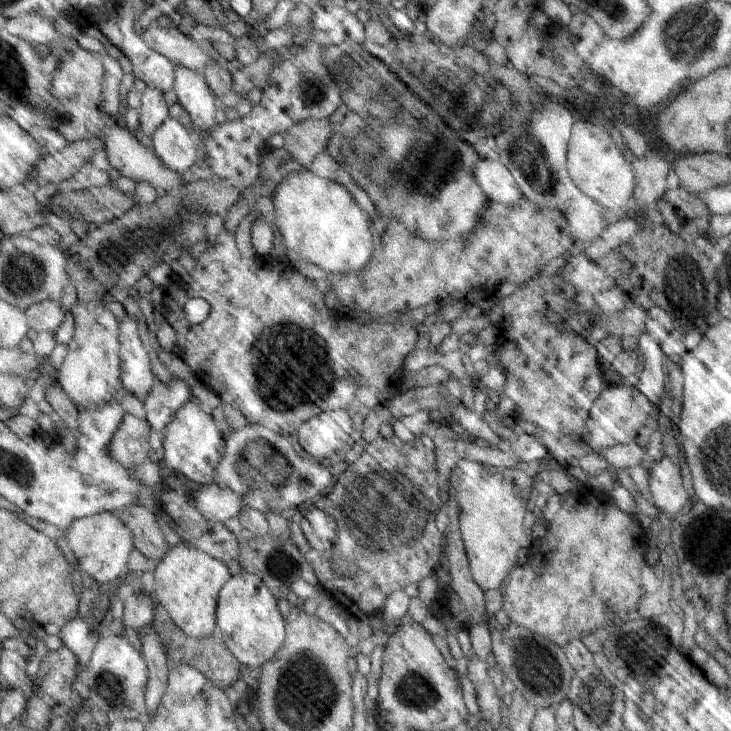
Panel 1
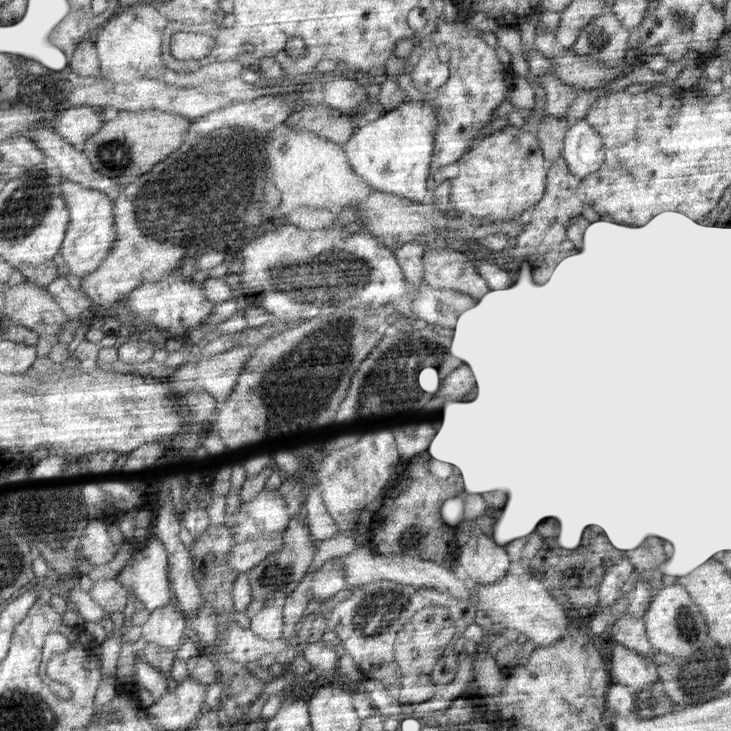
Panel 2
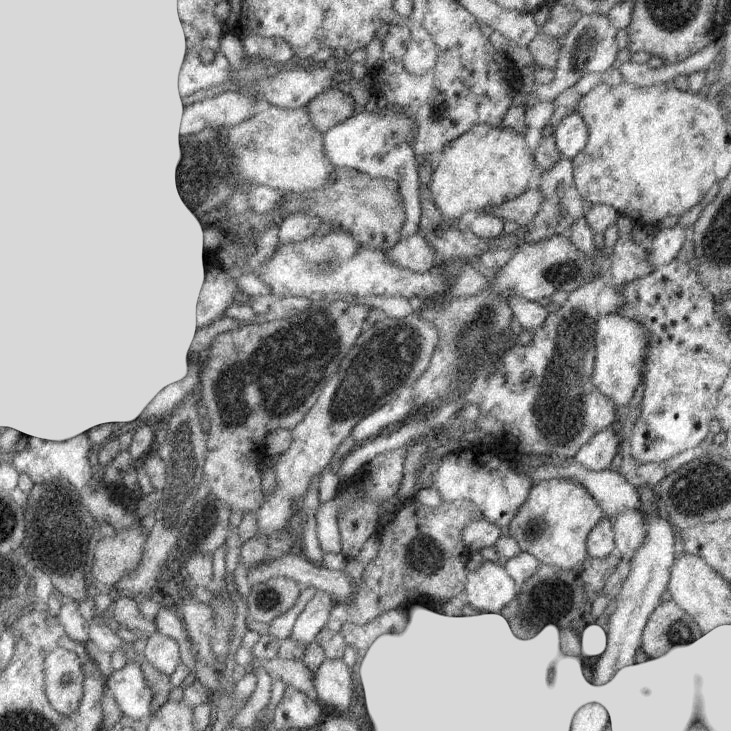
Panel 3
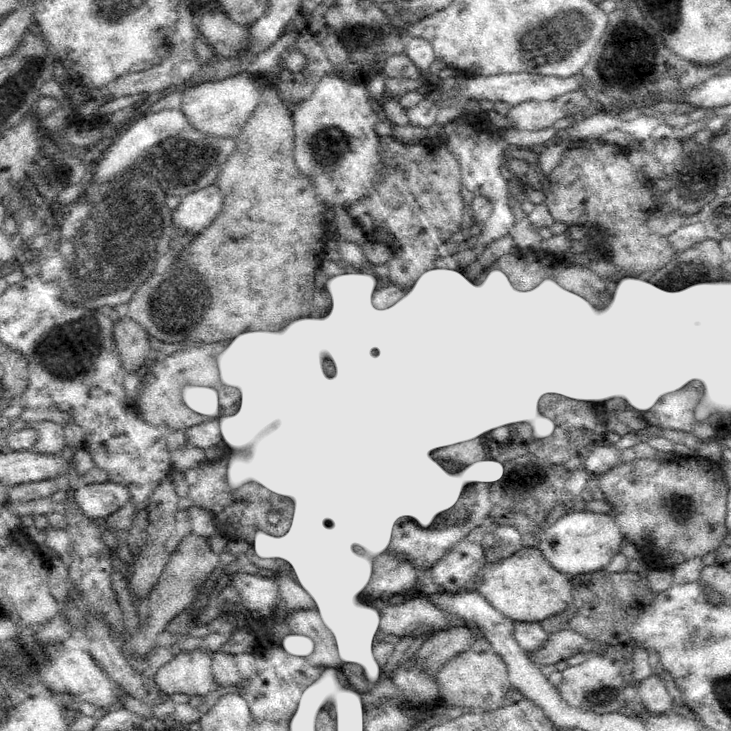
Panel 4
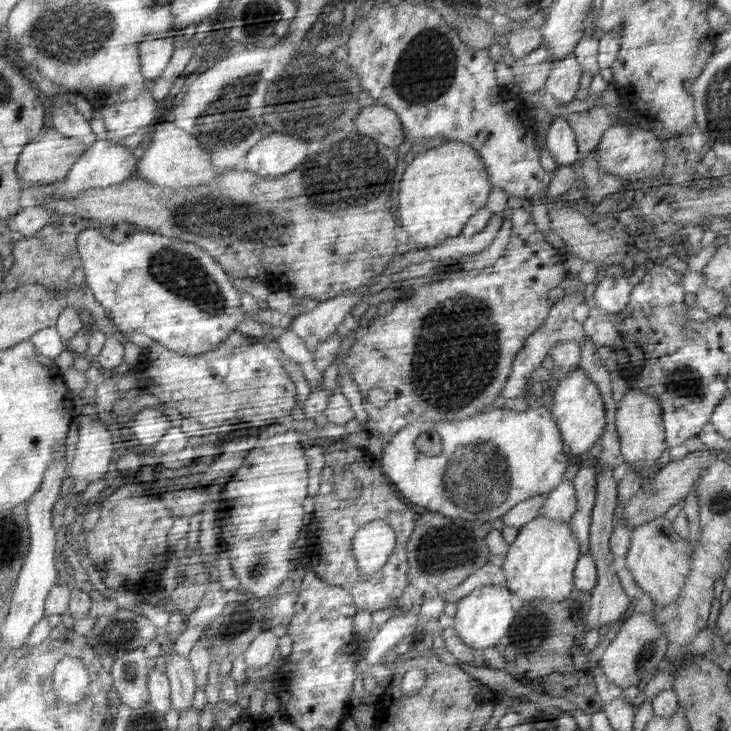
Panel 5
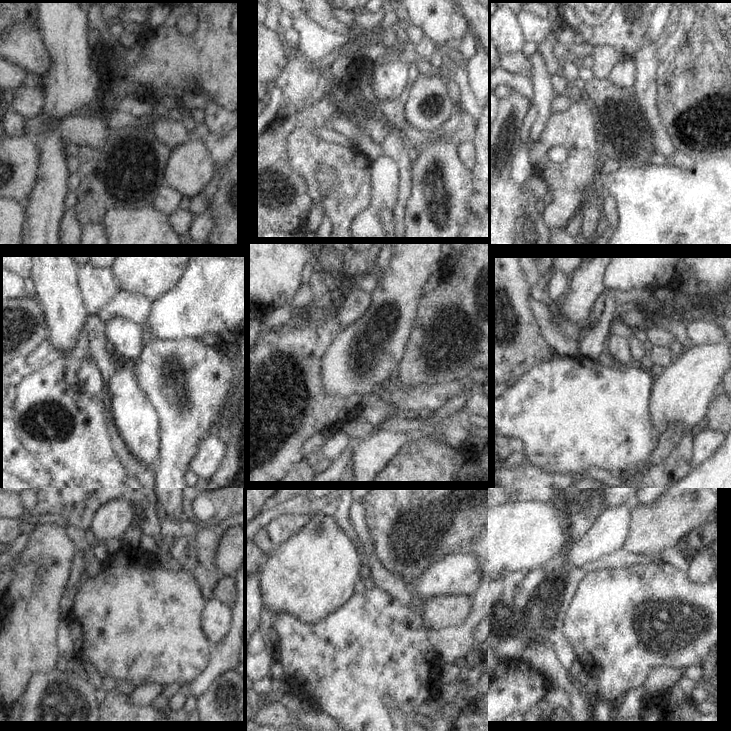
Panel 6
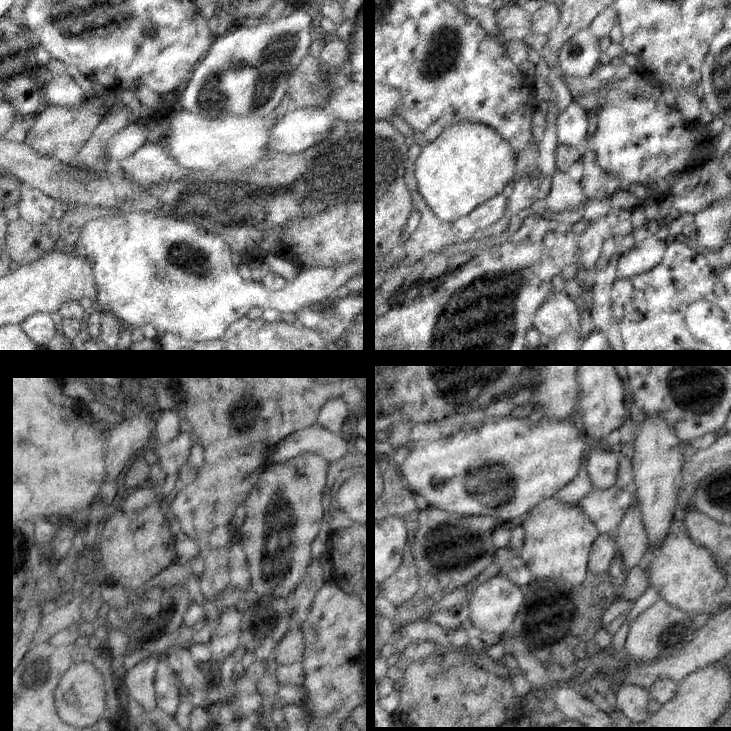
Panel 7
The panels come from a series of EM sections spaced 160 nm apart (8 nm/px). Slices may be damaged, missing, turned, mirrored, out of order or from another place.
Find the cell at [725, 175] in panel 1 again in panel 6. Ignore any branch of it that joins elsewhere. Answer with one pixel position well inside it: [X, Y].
[653, 527]

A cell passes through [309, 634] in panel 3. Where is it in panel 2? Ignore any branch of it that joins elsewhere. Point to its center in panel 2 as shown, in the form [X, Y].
[329, 579]

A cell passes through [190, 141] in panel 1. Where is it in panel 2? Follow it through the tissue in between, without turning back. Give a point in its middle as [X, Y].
[582, 151]

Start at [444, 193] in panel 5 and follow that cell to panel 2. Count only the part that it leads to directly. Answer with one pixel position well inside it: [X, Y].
[500, 177]

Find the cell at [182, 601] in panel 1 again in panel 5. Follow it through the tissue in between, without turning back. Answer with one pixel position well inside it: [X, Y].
[540, 564]

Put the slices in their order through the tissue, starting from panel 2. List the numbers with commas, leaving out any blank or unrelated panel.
2, 3, 6, 7, 5, 4, 1

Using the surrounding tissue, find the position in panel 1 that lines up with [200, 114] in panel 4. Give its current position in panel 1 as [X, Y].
[568, 144]

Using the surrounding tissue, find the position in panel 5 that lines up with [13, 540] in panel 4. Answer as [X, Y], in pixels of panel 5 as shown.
[622, 68]

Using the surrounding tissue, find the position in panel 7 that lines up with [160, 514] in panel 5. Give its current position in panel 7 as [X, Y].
[172, 526]

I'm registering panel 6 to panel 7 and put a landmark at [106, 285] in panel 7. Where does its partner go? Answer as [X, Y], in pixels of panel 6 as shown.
[637, 387]

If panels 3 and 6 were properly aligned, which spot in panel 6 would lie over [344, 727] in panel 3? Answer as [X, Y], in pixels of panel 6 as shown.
[321, 1]

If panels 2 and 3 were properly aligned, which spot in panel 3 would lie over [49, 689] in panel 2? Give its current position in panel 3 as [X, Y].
[52, 703]

